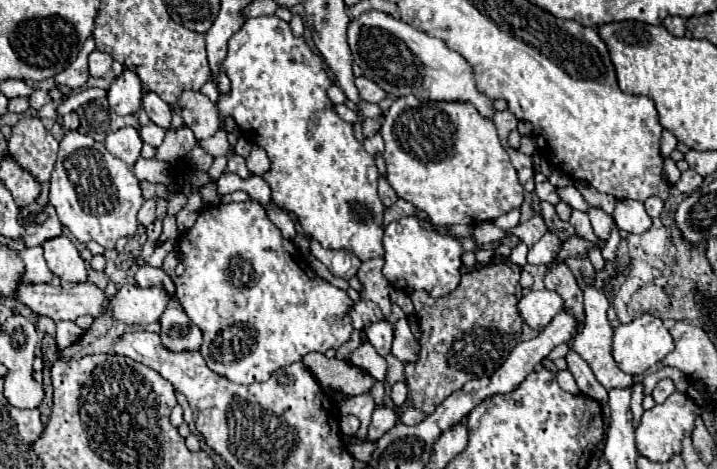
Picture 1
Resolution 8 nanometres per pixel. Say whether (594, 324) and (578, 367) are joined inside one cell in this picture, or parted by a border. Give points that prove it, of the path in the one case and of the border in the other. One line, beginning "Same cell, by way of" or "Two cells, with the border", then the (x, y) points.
Two cells, with the border (571, 349), (586, 360), (596, 380), (609, 391)

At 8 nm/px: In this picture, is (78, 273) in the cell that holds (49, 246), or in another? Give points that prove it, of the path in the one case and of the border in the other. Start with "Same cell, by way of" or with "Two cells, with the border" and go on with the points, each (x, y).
Same cell, by way of (55, 244)

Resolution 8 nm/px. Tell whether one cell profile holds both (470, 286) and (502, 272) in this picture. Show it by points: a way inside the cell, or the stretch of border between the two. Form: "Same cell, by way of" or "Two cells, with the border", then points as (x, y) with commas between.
Same cell, by way of (483, 273)

